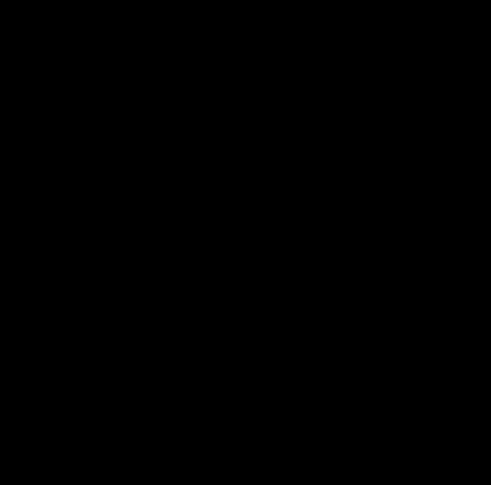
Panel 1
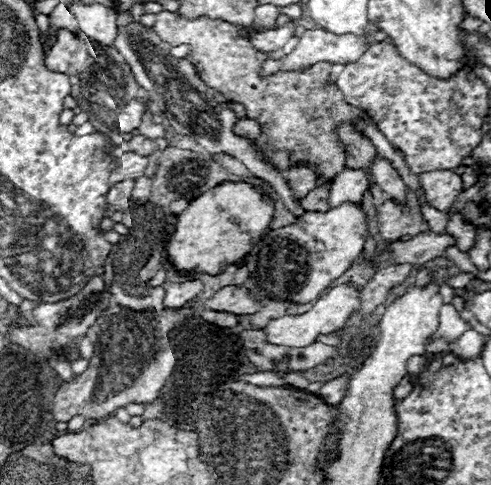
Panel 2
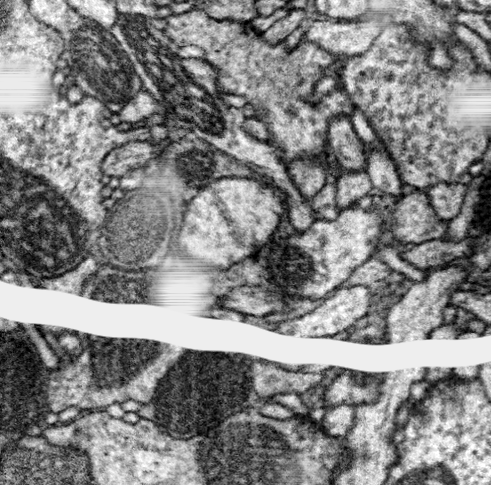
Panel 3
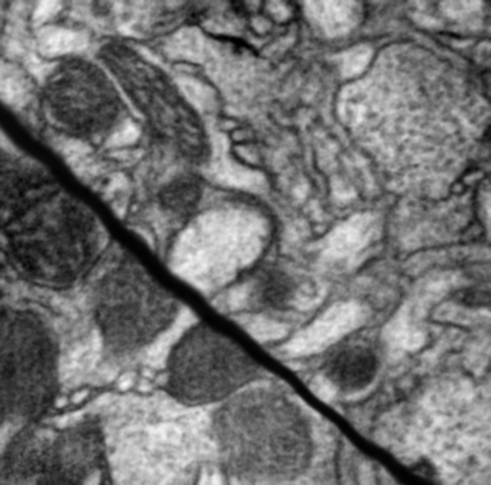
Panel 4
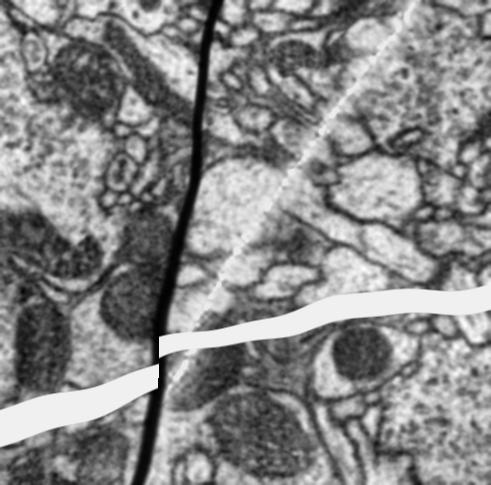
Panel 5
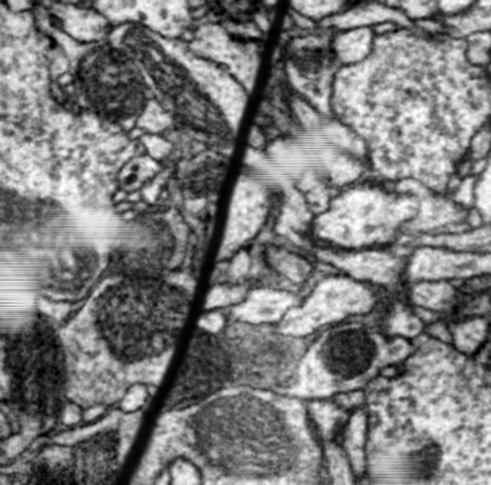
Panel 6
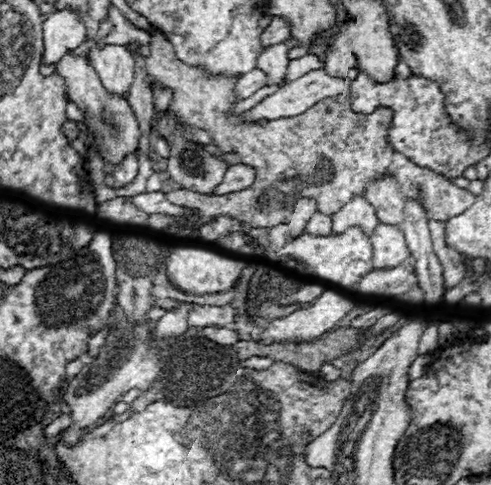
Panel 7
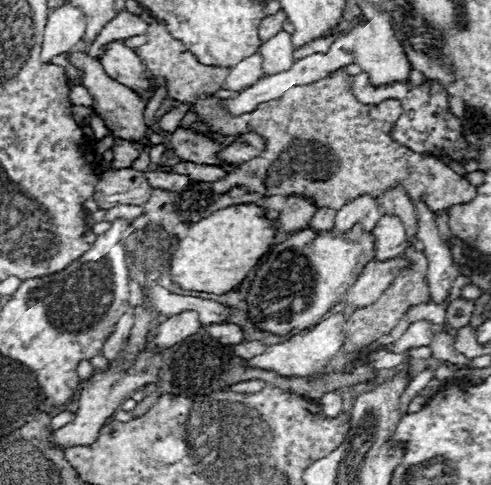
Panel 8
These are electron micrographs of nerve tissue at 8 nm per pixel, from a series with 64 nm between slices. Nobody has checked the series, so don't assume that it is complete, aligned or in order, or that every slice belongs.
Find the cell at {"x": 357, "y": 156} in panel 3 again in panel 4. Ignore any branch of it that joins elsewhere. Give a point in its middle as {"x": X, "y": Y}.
{"x": 327, "y": 151}

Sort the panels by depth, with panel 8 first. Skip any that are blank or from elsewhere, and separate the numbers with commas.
8, 7, 2, 3, 4, 6, 5

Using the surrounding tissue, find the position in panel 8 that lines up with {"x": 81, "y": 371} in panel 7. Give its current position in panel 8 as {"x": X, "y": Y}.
{"x": 89, "y": 367}

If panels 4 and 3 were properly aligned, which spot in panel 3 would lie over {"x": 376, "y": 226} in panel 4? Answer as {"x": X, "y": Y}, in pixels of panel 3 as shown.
{"x": 385, "y": 213}

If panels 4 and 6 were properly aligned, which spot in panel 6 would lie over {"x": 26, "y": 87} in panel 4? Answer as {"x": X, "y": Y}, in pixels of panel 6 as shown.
{"x": 60, "y": 67}

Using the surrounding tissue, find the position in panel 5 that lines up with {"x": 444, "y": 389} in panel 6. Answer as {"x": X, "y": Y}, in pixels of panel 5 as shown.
{"x": 462, "y": 390}

